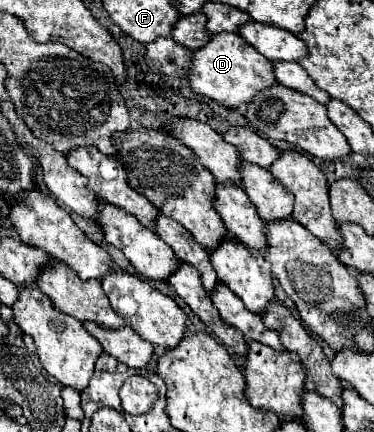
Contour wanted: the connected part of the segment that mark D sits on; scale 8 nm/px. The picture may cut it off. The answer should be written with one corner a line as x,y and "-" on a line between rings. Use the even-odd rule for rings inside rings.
221,31
217,35
211,35
207,45
193,51
193,55
191,55
189,85
197,93
201,93
221,105
227,105
227,107
245,105
245,103
249,103
249,99
253,99
255,93
267,89
273,83
275,83
275,77
271,73
271,61
265,59
263,55
259,55
259,51
255,51
255,47
251,47
237,33

